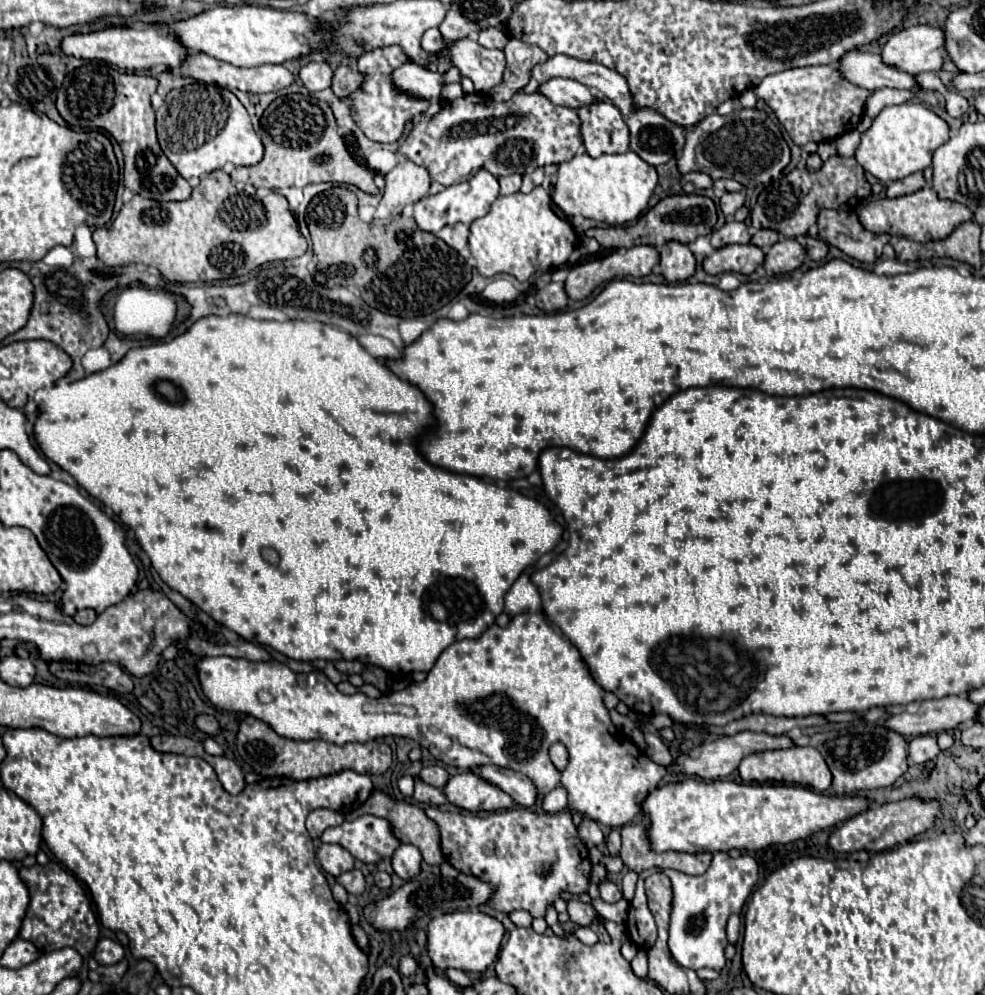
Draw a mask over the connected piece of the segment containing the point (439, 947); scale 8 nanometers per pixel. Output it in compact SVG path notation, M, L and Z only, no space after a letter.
M452 912L438 918L432 918L428 924L428 954L432 964L438 970L458 968L472 974L482 974L488 966L492 966L498 958L504 926L482 912Z

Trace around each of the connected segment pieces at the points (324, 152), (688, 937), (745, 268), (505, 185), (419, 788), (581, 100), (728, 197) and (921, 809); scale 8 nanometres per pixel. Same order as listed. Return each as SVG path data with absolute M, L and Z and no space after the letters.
M288 94L276 98L264 112L262 120L264 158L256 166L234 168L230 174L234 182L252 184L254 188L304 188L318 182L354 184L366 194L378 194L374 183L376 174L370 168L360 166L346 150L344 140L336 132L336 120L330 106L312 94Z
M716 852L710 868L700 876L688 876L678 870L662 870L672 882L672 914L670 914L670 938L668 946L676 962L684 968L724 968L726 920L730 914L740 914L752 886L758 880L758 864L752 856L730 858L726 852Z
M728 244L706 256L702 266L708 274L722 274L722 272L752 274L756 266L760 266L760 262L764 262L764 252L758 246Z
M510 174L506 178L500 178L500 194L506 196L506 194L518 192L520 184L522 184L522 176L520 174Z
M416 778L416 790L414 790L414 798L418 802L424 804L434 804L434 806L442 806L446 802L446 794L444 790L426 784L422 778Z
M550 78L538 86L538 92L546 96L552 104L562 104L568 108L580 108L596 100L588 86L572 78Z
M744 190L740 192L724 192L720 198L720 208L726 216L734 216L734 212L744 204Z
M906 798L900 802L890 802L882 804L876 808L870 808L846 822L842 822L828 838L828 846L838 852L838 854L852 854L858 850L868 850L868 852L882 852L888 850L896 844L902 844L924 830L928 830L934 824L934 818L938 814L938 804L936 802L922 802L918 798Z

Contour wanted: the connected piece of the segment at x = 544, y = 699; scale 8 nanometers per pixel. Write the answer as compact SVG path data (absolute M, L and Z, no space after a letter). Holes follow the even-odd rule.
M518 614L506 628L494 624L478 640L454 642L440 654L436 664L438 666L428 672L424 682L412 684L412 692L396 692L390 698L392 704L412 706L416 710L414 716L388 712L368 714L362 708L370 698L362 692L344 696L336 686L292 686L288 694L270 704L268 714L262 714L260 720L268 722L276 734L292 740L320 738L342 746L346 742L368 742L378 736L406 736L416 740L436 760L460 770L466 770L466 764L468 770L486 764L504 766L528 776L540 796L546 796L562 784L568 790L570 810L610 828L620 828L626 822L632 822L642 812L642 804L650 790L656 790L666 774L664 766L654 764L646 754L638 752L628 736L618 732L602 704L604 690L590 676L580 652L560 630L556 632L542 614ZM554 742L562 742L568 748L570 764L564 772L556 772L548 758L548 748Z

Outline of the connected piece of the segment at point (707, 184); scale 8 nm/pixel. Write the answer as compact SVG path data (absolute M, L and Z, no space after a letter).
M690 172L682 176L682 188L686 194L692 194L700 188L712 188L712 178L708 178L708 174L704 172Z

